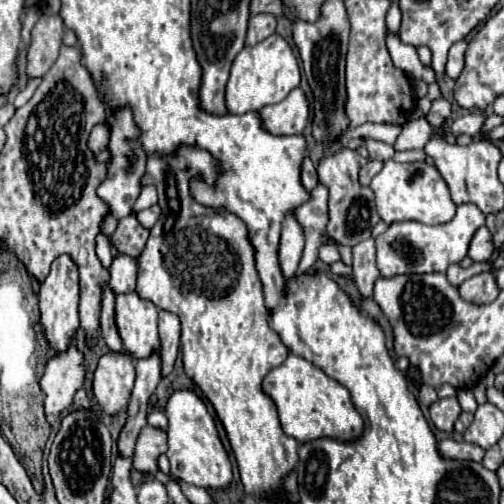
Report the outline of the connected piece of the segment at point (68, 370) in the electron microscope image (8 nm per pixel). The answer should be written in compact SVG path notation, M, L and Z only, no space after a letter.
M75 345L65 353L49 359L41 377L41 389L45 391L45 415L61 415L71 409L73 395L83 387L83 355Z

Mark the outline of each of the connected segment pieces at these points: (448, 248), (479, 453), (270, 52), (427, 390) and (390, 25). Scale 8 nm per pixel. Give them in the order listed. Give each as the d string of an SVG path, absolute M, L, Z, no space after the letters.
M471 203L459 205L455 217L443 225L425 225L419 221L391 223L389 229L377 237L377 267L383 277L403 273L445 273L451 263L461 263L467 255L469 241L485 223L485 215Z
M443 439L439 443L439 451L447 459L471 459L481 461L485 451L479 445L467 443L467 441L455 441L455 439Z
M273 33L253 47L245 45L243 51L235 57L225 93L227 111L233 115L243 115L249 111L259 111L265 105L279 103L299 85L299 81L301 81L301 71L297 57L293 55L293 49L281 35Z
M422 384L418 392L418 400L422 406L429 407L438 399L437 392L431 386Z
M393 3L391 9L389 9L389 13L387 13L387 31L393 33L393 35L397 35L399 23L401 23L401 11L399 11L399 5Z

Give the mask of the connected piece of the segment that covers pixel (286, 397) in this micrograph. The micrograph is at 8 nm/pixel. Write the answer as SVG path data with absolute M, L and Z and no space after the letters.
M289 353L279 367L273 367L265 375L263 393L269 395L271 401L275 403L283 433L297 439L299 443L319 437L333 437L339 441L347 441L357 439L357 435L361 435L363 431L363 419L359 419L359 413L353 409L347 387L327 377L323 369L319 369L317 365L295 353Z

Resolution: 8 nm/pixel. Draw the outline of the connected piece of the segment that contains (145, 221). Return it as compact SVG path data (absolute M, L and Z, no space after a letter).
M153 205L153 207L149 207L149 209L143 209L139 215L137 215L137 221L145 227L145 229L151 229L155 223L157 223L157 219L159 219L159 205Z

